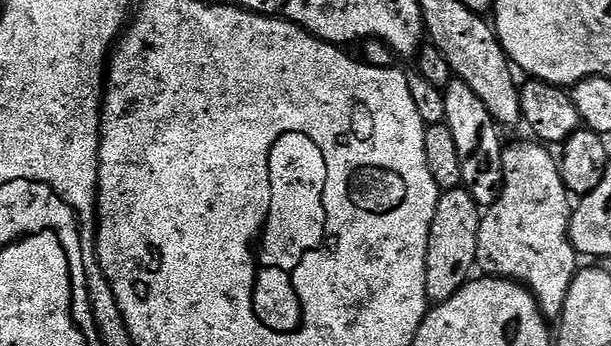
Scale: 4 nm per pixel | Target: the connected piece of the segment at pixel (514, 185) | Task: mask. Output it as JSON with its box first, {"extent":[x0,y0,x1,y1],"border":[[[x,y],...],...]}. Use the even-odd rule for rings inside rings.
{"extent":[476,141,578,321],"border":[[[536,141],[531,142],[509,142],[505,146],[504,182],[496,204],[487,208],[480,220],[476,265],[481,272],[484,270],[488,274],[485,276],[503,277],[523,285],[527,290],[529,287],[533,291],[531,294],[535,301],[540,305],[540,310],[549,320],[556,321],[564,312],[566,295],[578,270],[578,252],[568,233],[568,227],[572,224],[574,203],[570,198],[568,186],[560,175],[557,156],[552,156],[547,146]]]}

